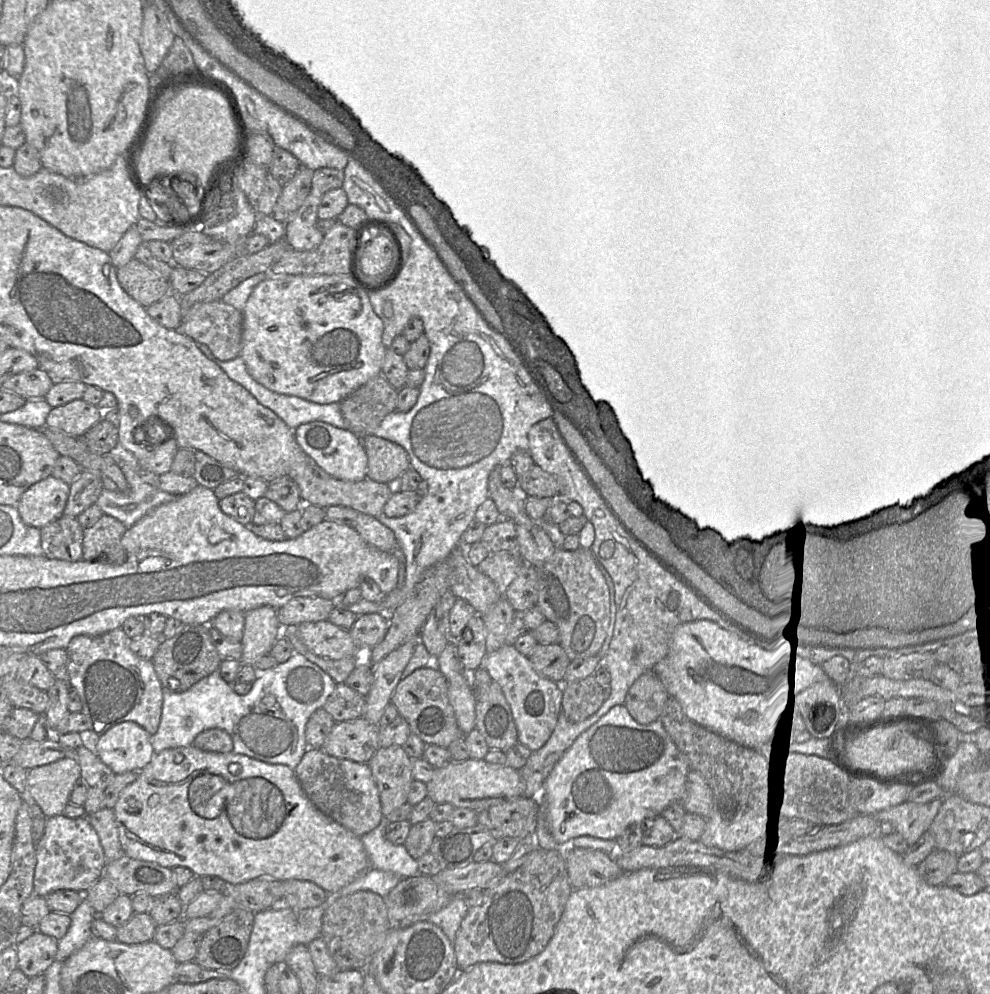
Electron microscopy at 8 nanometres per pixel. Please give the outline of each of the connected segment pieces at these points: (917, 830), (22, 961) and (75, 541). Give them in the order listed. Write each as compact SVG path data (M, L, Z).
M935 799L924 804L906 801L872 816L880 823L891 823L896 832L913 845L928 831L942 803L943 799Z
M34 931L32 935L15 945L17 968L29 978L43 974L55 959L58 940Z
M62 515L40 529L46 557L66 561L82 560L84 528L76 517Z

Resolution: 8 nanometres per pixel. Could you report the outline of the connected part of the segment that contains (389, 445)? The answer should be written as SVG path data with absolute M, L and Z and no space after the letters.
M374 435L362 437L361 441L368 458L366 478L395 486L399 477L410 469L409 455L399 444Z

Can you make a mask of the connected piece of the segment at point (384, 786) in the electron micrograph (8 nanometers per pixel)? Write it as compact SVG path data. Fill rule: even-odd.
M402 746L379 748L367 763L377 785L384 817L407 802L413 778L413 760Z

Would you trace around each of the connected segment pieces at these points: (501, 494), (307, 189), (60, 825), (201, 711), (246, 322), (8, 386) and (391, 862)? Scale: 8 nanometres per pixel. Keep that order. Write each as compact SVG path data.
M500 467L495 468L489 475L488 495L500 513L501 519L511 519L524 512L524 501L527 495L518 489L509 490L503 487L500 480Z
M301 166L294 177L286 183L272 212L274 219L286 223L300 208L311 192L314 171Z
M64 815L47 818L45 833L36 844L36 866L34 871L33 891L35 895L45 897L57 890L73 890L83 894L101 876L104 875L106 859L99 837L86 817L68 818Z
M294 653L287 661L279 663L274 668L259 672L251 690L245 695L235 693L232 684L222 679L219 670L214 671L184 692L174 693L164 690L158 730L151 735L154 753L190 746L198 734L217 728L231 736L233 753L246 755L268 764L286 765L295 770L309 748L305 738L306 724L317 709L324 707L335 687L336 682L325 671L299 653Z
M285 275L268 278L259 283L248 298L242 312L242 339L240 356L246 364L248 373L267 389L279 393L300 397L318 404L340 403L343 399L367 383L370 379L382 374L382 366L388 348L383 345L383 321L376 315L368 293L349 275Z
M40 368L17 373L6 379L3 389L20 395L24 399L42 399L53 386L54 380Z
M386 821L361 837L371 869L392 872L402 879L422 875L417 860L413 859L404 845L394 845L385 838Z

